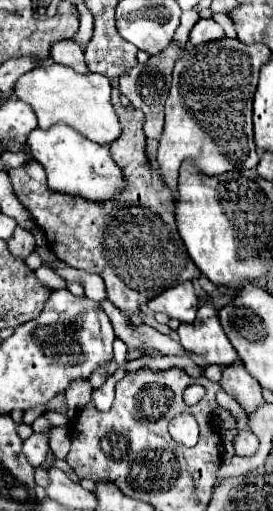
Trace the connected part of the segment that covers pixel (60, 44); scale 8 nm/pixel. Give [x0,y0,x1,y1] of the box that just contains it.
[50,39,88,73]

